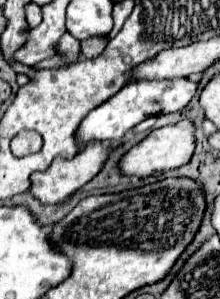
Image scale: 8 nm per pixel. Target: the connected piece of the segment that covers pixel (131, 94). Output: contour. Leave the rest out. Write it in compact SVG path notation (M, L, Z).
M184 78L160 80L160 82L130 82L118 94L108 98L104 104L100 104L88 112L88 116L82 120L82 124L76 130L76 144L80 150L84 150L92 140L120 142L122 136L130 128L134 128L138 122L142 122L146 116L182 110L190 102L194 92L196 92L196 84L190 80L184 80Z

